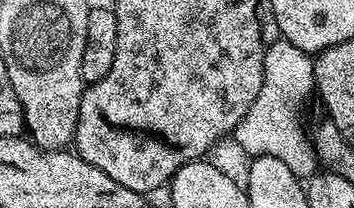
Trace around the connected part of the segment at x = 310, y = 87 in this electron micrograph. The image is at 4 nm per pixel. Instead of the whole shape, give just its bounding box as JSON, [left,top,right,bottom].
[232,40,319,179]

